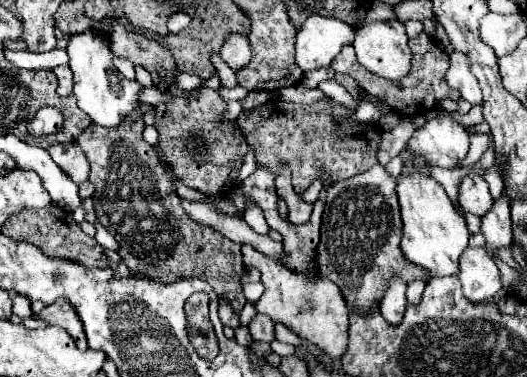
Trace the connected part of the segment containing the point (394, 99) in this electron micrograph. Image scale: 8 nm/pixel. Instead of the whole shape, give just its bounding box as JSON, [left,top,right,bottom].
[332,32,460,116]

